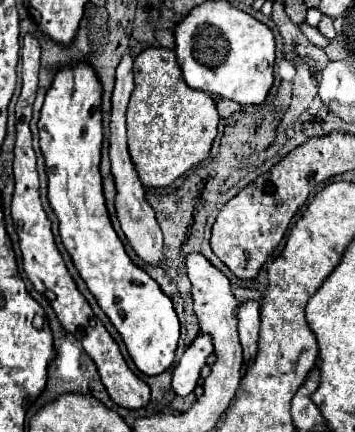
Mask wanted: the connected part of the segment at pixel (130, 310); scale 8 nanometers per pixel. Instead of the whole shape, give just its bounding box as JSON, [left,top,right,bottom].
[37,63,179,375]

